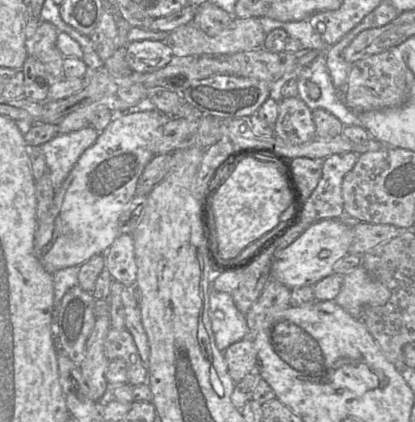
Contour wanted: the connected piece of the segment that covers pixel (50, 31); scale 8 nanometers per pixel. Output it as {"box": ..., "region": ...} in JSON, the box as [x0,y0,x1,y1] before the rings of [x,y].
{"box":[30,22,63,78],"region":[[[40,22],[30,40],[30,54],[34,55],[53,78],[63,75],[63,56],[59,52],[56,41],[58,29],[50,22]]]}

